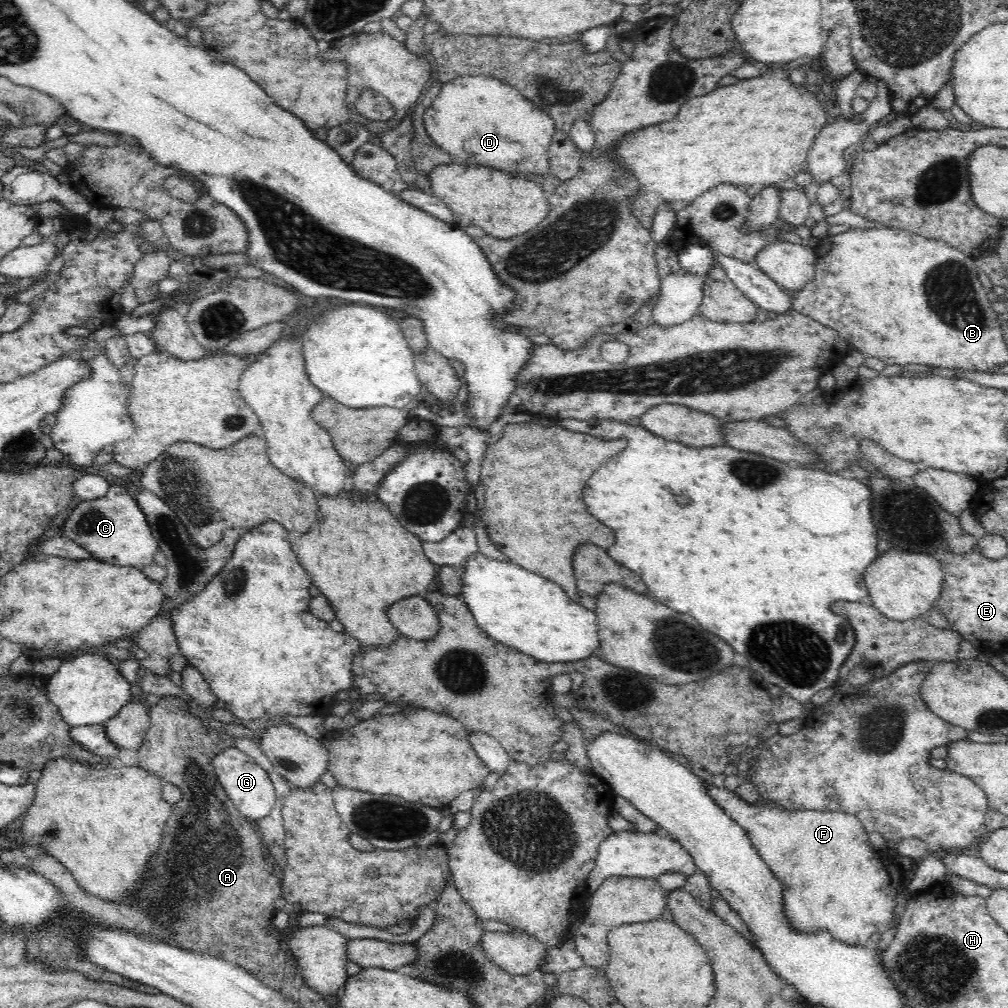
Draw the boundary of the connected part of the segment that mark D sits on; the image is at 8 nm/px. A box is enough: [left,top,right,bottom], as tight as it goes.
[423,75,555,176]

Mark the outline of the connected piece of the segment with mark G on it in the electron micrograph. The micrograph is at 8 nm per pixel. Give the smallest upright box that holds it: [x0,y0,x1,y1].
[213,746,277,823]

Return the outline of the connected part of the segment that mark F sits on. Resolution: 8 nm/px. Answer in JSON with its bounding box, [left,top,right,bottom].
[703,780,899,946]

